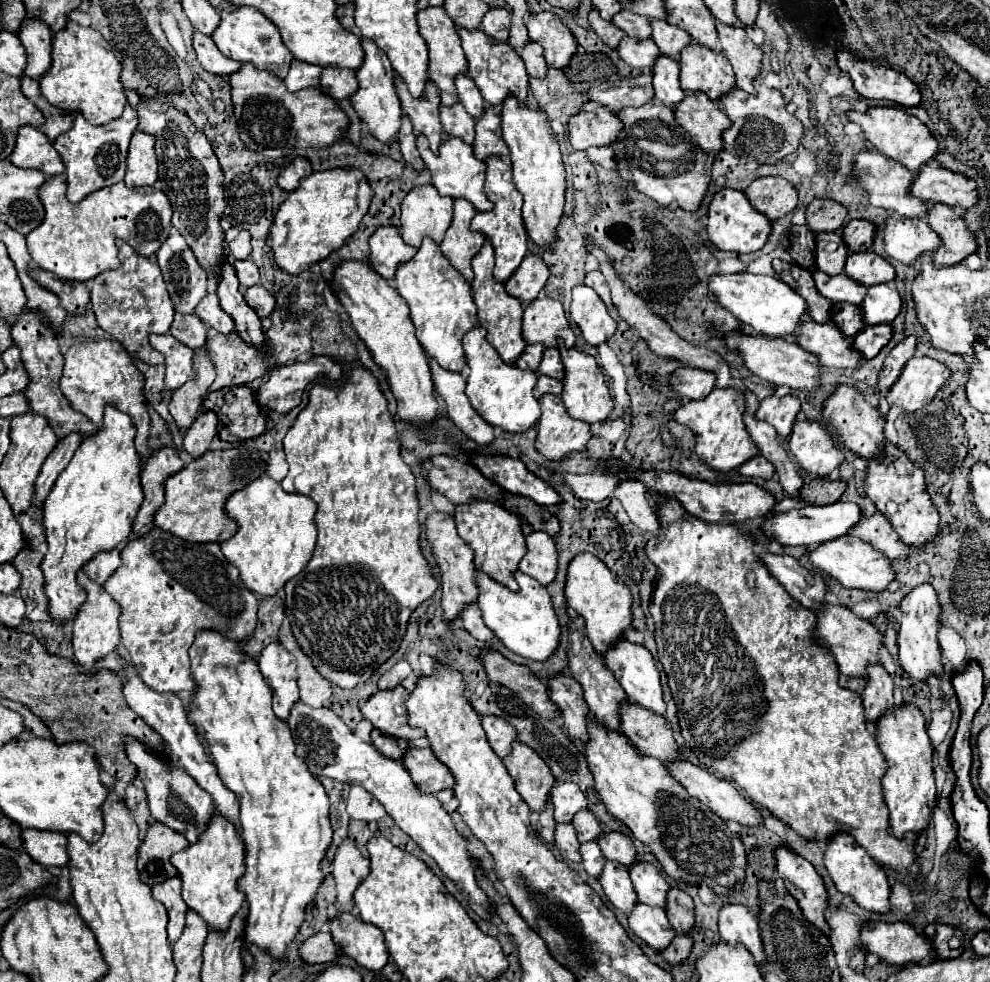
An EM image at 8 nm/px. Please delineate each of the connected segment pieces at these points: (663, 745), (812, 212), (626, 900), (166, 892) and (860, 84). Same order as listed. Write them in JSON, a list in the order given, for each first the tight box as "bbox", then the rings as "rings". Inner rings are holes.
[{"bbox":[620,704,678,764],"rings":[[[620,704],[620,732],[626,734],[632,744],[646,756],[654,756],[664,764],[678,758],[678,744],[674,740],[670,724],[664,716],[658,716],[638,704]]]},{"bbox":[806,198,848,232],"rings":[[[814,198],[806,206],[806,224],[812,232],[834,232],[844,226],[848,210],[828,198]]]},{"bbox":[598,860,638,914],"rings":[[[606,860],[598,880],[600,880],[608,900],[616,908],[620,908],[624,914],[630,914],[634,904],[638,902],[638,898],[636,898],[636,892],[632,888],[632,882],[628,878],[628,868],[618,864],[618,862]]]},{"bbox":[152,876,188,944],"rings":[[[172,876],[170,880],[154,884],[152,886],[152,896],[156,900],[160,900],[168,910],[168,918],[170,918],[168,940],[174,944],[184,930],[184,914],[188,910],[186,902],[182,900],[182,894],[180,894],[180,878]]]},{"bbox":[838,44,922,108],"rings":[[[838,44],[838,66],[850,74],[856,92],[864,98],[884,98],[906,108],[920,106],[922,100],[920,90],[910,78],[892,68],[874,66],[870,62],[858,60],[854,54],[846,52],[840,44]]]}]

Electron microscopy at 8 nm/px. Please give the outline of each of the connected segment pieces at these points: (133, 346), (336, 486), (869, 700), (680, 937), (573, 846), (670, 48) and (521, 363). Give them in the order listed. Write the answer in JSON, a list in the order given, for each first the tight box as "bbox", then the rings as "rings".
[{"bbox":[90,240,174,364],"rings":[[[118,240],[118,248],[118,258],[122,262],[120,268],[106,270],[90,280],[90,300],[96,322],[104,332],[116,338],[130,356],[140,358],[146,364],[162,364],[162,354],[148,342],[148,334],[166,334],[174,316],[174,306],[166,290],[162,270],[156,260],[140,256],[126,242]]]},{"bbox":[282,366,438,690],"rings":[[[362,366],[352,370],[352,376],[338,386],[322,386],[316,384],[310,390],[310,400],[308,406],[298,414],[298,418],[294,420],[292,428],[288,430],[288,434],[284,436],[284,452],[286,452],[286,460],[290,464],[290,472],[288,476],[282,480],[282,488],[286,492],[296,492],[296,494],[304,494],[308,498],[312,498],[318,506],[316,512],[316,528],[318,528],[318,542],[314,548],[314,556],[308,562],[306,570],[302,570],[298,576],[294,576],[292,580],[286,582],[284,592],[286,592],[286,618],[290,620],[292,626],[292,634],[298,640],[300,648],[304,650],[304,654],[310,658],[310,662],[314,664],[314,668],[332,684],[344,688],[344,690],[352,690],[356,684],[368,682],[372,678],[372,674],[398,650],[404,634],[406,634],[406,626],[408,620],[412,616],[412,612],[426,602],[428,598],[432,598],[432,594],[436,592],[438,584],[432,578],[430,566],[424,560],[420,546],[418,546],[418,538],[420,538],[420,524],[418,524],[418,502],[416,502],[416,486],[414,486],[414,474],[410,470],[408,464],[404,464],[402,456],[400,456],[400,440],[396,436],[396,426],[392,422],[392,414],[388,410],[388,400],[378,384],[378,380],[364,370]]]},{"bbox":[860,664,894,720],"rings":[[[882,664],[866,666],[864,680],[866,680],[866,686],[864,686],[860,698],[862,698],[864,710],[866,710],[866,718],[876,720],[886,708],[894,706],[894,700],[892,700],[894,680],[884,670]]]},{"bbox":[660,934,692,964],"rings":[[[676,934],[674,940],[660,952],[662,958],[670,964],[680,964],[682,960],[688,958],[688,952],[692,948],[692,938],[686,934]]]},{"bbox":[554,824,580,862],"rings":[[[556,824],[556,832],[554,832],[554,840],[556,840],[556,848],[560,850],[560,854],[566,860],[574,860],[580,862],[580,852],[578,852],[578,838],[576,832],[570,824]]]},{"bbox":[650,18,692,60],"rings":[[[652,18],[650,26],[652,26],[652,40],[660,48],[660,52],[672,56],[674,60],[678,60],[678,54],[682,52],[682,48],[692,42],[688,32],[684,32],[678,26],[670,26],[666,20]]]},{"bbox":[516,344,544,372],"rings":[[[526,344],[524,352],[520,354],[520,358],[516,360],[516,366],[522,368],[522,370],[532,370],[536,372],[538,370],[538,362],[542,358],[542,352],[544,352],[544,346],[542,344]]]}]

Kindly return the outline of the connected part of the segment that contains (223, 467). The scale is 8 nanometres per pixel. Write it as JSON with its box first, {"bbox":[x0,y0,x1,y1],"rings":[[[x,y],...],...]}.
{"bbox":[154,448,266,542],"rings":[[[230,448],[230,450],[210,450],[206,454],[202,454],[200,458],[192,460],[190,464],[186,464],[180,472],[172,474],[166,484],[164,484],[164,504],[156,510],[154,514],[154,526],[166,530],[166,532],[174,532],[178,538],[182,540],[190,540],[190,542],[224,542],[230,536],[234,536],[236,532],[236,524],[234,520],[230,520],[224,512],[224,502],[226,496],[230,496],[230,492],[244,488],[246,482],[256,480],[258,476],[262,476],[266,472],[266,466],[260,458],[258,450],[244,450],[244,448]]]}

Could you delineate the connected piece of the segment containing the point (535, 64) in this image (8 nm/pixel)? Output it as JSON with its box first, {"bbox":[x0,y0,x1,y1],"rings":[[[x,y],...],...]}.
{"bbox":[520,40,546,78],"rings":[[[528,40],[520,52],[520,58],[526,64],[526,70],[530,76],[542,78],[546,74],[546,60],[542,56],[542,46],[534,40]]]}

